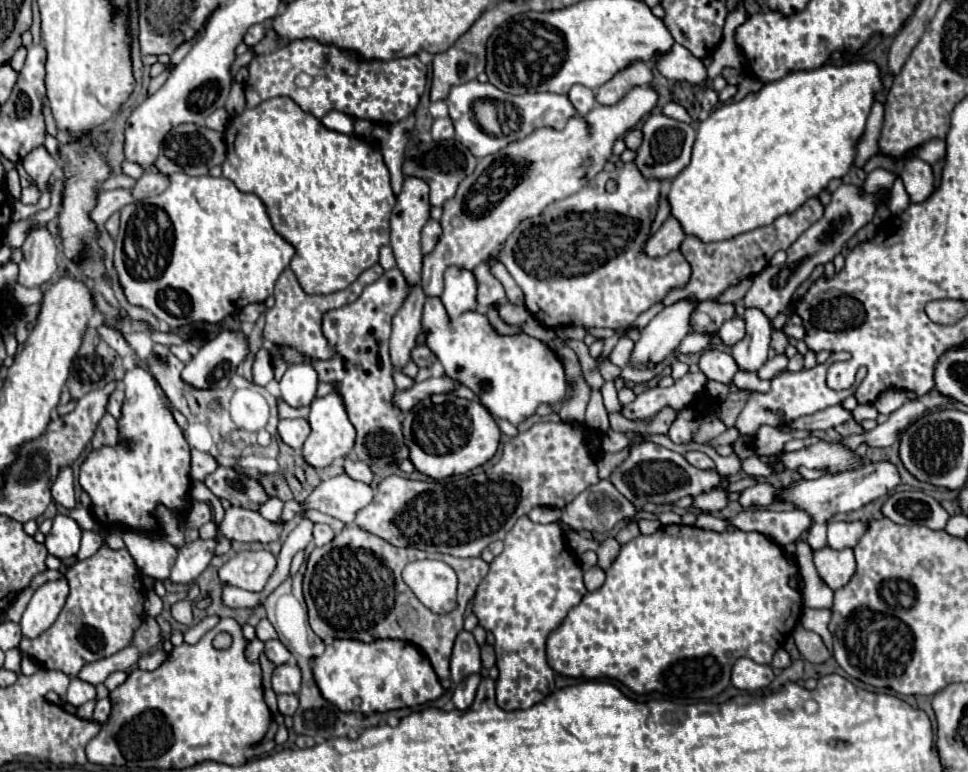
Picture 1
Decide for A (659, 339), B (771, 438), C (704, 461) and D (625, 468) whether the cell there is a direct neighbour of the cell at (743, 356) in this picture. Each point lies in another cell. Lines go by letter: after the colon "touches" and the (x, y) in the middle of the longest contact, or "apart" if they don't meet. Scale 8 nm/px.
A: apart
B: apart
C: apart
D: apart

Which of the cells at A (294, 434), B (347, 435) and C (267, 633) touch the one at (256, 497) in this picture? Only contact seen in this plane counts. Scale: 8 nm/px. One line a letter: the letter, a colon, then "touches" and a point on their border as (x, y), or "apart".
A: apart
B: apart
C: apart

